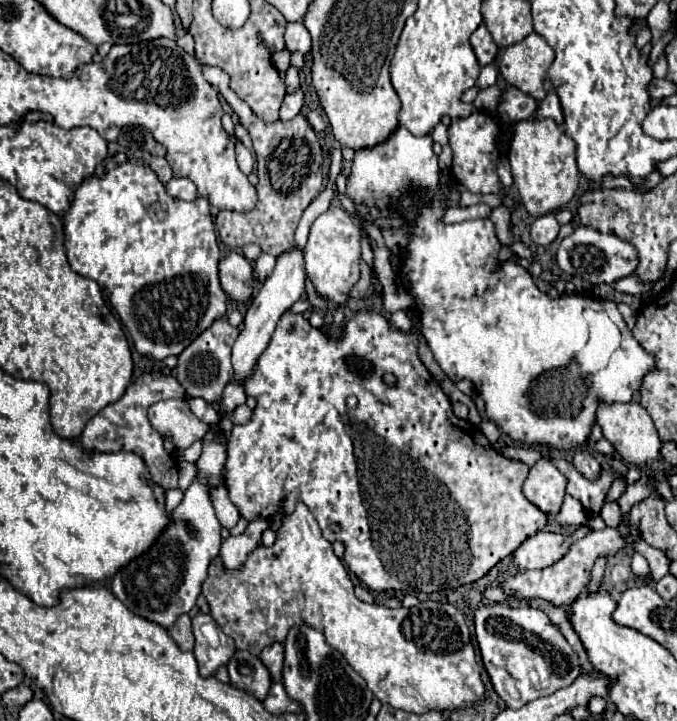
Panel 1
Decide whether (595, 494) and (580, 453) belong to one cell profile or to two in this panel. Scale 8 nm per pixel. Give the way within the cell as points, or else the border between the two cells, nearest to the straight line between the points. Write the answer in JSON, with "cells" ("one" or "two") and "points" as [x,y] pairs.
{"cells":"two","points":[[572,462],[575,465],[575,468],[577,468],[577,470],[584,477],[587,477],[587,480],[598,480],[602,469]]}

